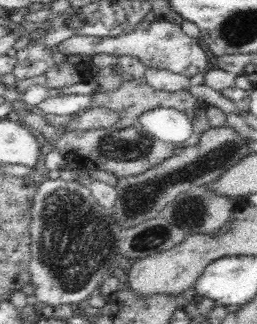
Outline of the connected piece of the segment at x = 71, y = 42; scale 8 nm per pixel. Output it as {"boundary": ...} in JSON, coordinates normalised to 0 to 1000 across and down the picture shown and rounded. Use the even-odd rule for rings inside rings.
{"boundary":[[[584,52],[549,65],[510,102],[455,108],[455,114],[358,114],[292,108],[257,127],[230,133],[230,160],[253,173],[315,170],[362,179],[377,170],[510,173],[541,182],[572,210],[642,213],[689,231],[747,241],[770,225],[802,225],[813,201],[813,176],[798,164],[767,117],[732,114],[708,77],[681,77],[634,56]]]}

